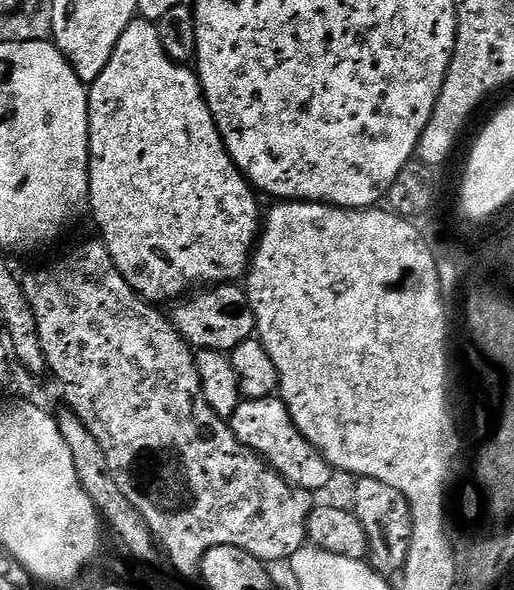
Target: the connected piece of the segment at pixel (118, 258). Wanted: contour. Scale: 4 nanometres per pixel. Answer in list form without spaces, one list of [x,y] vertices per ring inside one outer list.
[[[136,17],[128,25],[128,29],[120,33],[120,41],[116,41],[116,49],[112,49],[112,57],[108,65],[104,65],[104,73],[100,73],[100,77],[96,77],[96,81],[89,84],[88,94],[90,97],[90,202],[88,207],[92,215],[94,211],[94,223],[102,234],[99,235],[101,242],[106,244],[108,253],[116,269],[120,269],[124,281],[128,281],[130,288],[137,295],[141,295],[147,303],[162,305],[165,299],[174,301],[185,296],[193,288],[190,287],[193,283],[230,285],[241,280],[247,274],[252,252],[260,238],[259,196],[227,153],[222,134],[218,132],[218,126],[214,123],[212,113],[206,104],[202,83],[197,74],[189,66],[174,63],[166,56],[164,45],[160,45],[158,28],[151,20]]]

